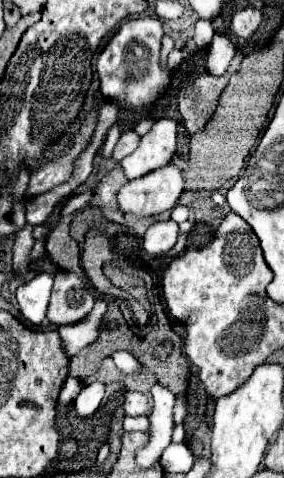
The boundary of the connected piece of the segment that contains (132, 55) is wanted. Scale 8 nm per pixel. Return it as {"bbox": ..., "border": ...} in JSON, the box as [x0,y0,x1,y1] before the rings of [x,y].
{"bbox":[97,17,169,107],"border":[[[137,17],[121,23],[117,33],[109,39],[97,59],[97,73],[101,81],[101,93],[109,99],[123,101],[131,107],[143,107],[153,103],[169,85],[169,73],[159,67],[159,49],[163,39],[163,27],[159,19]]]}

